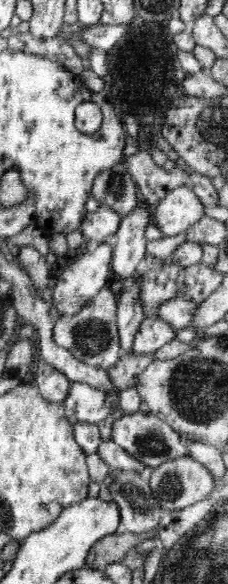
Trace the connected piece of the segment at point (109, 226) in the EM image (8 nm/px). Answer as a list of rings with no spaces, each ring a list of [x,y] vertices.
[[[100,204],[96,212],[88,212],[84,216],[80,231],[87,241],[94,238],[99,243],[103,243],[114,238],[114,234],[119,230],[121,219],[121,215],[115,209]]]

